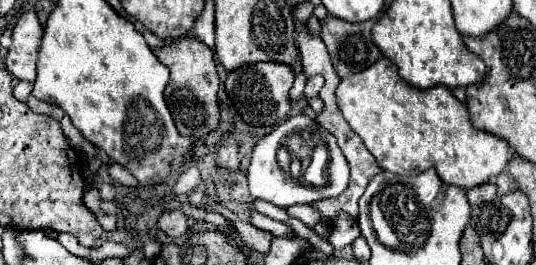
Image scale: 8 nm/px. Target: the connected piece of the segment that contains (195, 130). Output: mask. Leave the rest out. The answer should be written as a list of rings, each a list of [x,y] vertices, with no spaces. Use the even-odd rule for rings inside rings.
[[[180,37],[164,47],[154,47],[154,55],[170,69],[170,81],[164,91],[166,105],[174,117],[176,129],[188,137],[206,137],[218,127],[218,73],[212,49],[196,37]]]

